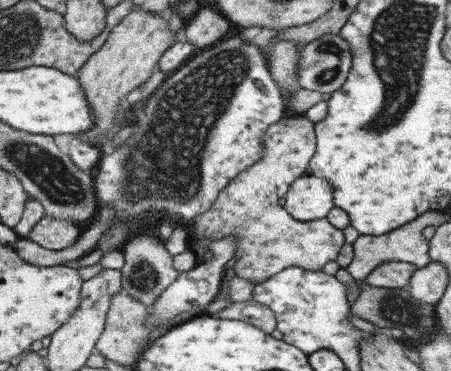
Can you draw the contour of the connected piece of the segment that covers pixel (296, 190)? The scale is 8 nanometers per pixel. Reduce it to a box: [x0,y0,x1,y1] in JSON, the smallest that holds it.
[283,174,333,221]

